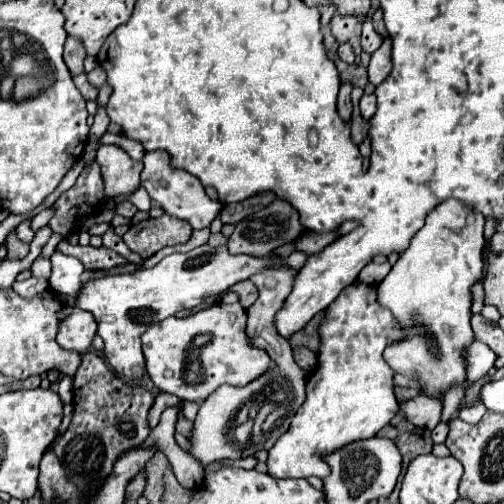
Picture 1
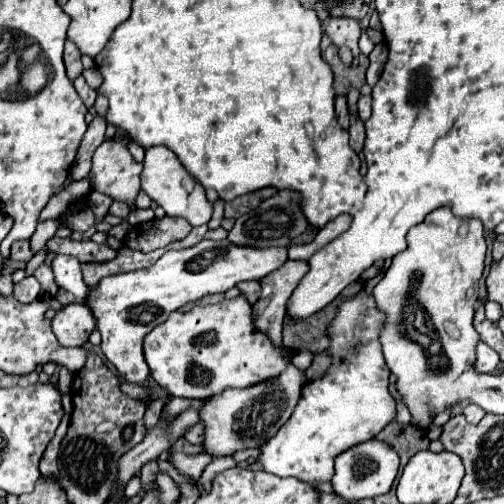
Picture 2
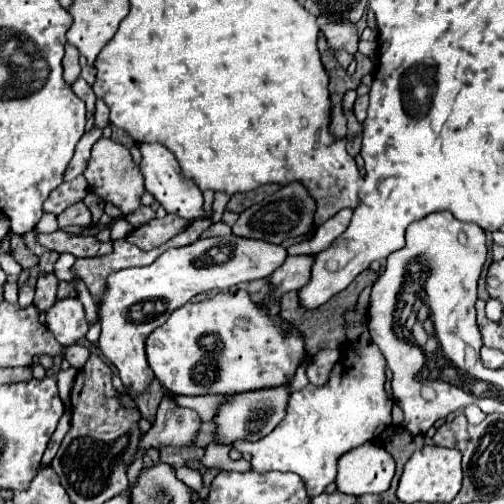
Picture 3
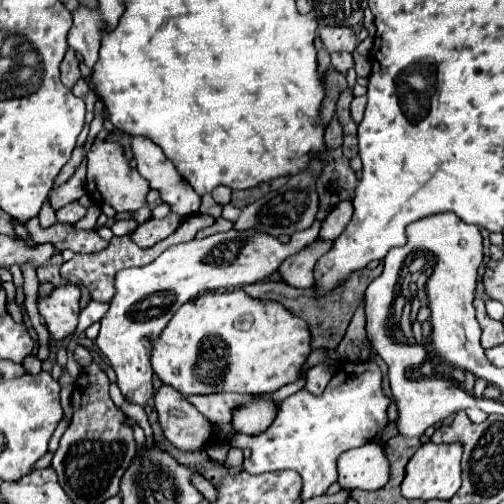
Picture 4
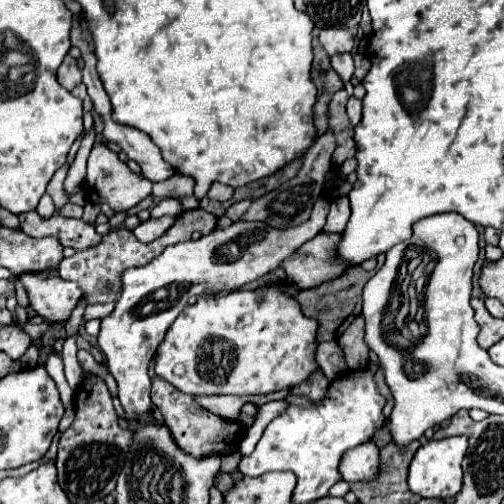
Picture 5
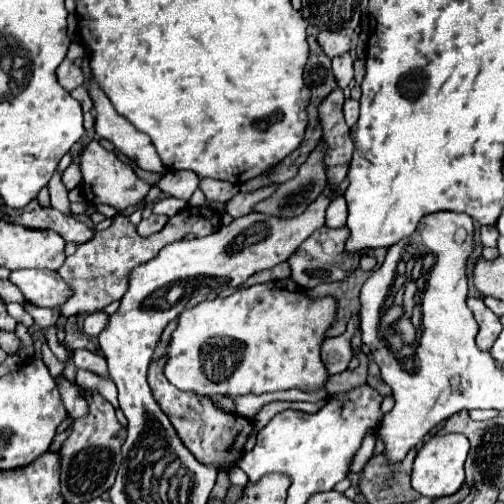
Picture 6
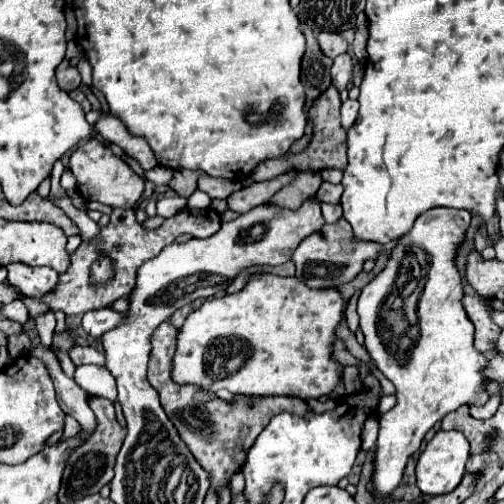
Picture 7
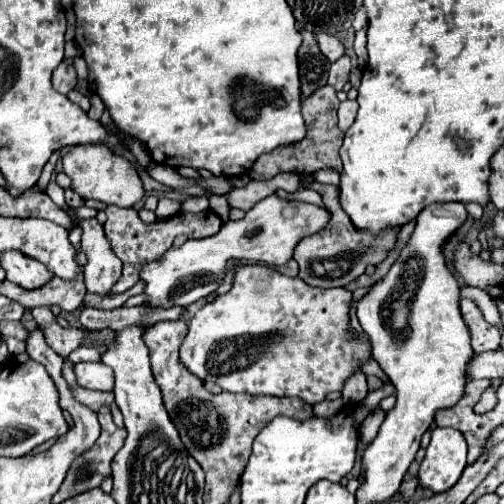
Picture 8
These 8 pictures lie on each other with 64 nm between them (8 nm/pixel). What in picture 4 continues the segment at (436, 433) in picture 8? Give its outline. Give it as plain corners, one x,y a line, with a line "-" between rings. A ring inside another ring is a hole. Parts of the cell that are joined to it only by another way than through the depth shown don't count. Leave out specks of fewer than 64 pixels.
422,444
412,460
408,462
406,476
400,484
402,496
408,500
450,500
460,490
460,458
462,458
462,444

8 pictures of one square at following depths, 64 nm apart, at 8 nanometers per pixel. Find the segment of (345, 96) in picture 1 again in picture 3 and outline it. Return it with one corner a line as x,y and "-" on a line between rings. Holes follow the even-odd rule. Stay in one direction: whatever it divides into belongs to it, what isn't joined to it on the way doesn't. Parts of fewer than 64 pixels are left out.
336,104
332,108
332,124
330,126
332,126
330,130
334,136
338,136
338,138
346,136
346,116
342,112
342,104

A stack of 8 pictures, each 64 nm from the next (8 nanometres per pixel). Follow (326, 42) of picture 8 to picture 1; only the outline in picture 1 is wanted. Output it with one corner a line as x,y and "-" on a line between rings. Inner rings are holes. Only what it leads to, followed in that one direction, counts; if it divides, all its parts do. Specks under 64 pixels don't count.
336,14
330,22
330,28
332,28
332,34
336,36
336,40
342,44
342,42
348,42
352,44
354,52
360,54
362,48
360,48
360,34
362,34
362,22
356,18
356,16
342,16
342,14

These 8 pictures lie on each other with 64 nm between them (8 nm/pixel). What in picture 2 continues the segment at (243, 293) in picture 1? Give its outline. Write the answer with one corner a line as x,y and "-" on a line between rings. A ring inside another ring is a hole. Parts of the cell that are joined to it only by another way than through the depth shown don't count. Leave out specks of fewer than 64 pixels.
252,280
252,282
240,282
238,288
240,288
240,292
246,296
246,300
248,300
250,304
254,304
254,302
258,300
258,296
254,298
254,294
260,292
260,284
258,284
256,280

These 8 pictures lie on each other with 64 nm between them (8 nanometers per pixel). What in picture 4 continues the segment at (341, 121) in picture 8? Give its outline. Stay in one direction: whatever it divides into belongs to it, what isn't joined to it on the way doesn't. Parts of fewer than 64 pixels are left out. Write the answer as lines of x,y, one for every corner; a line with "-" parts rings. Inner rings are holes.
362,96
362,98
354,98
354,100
352,100
350,112
352,112
352,120
354,120
356,124
360,124
362,116
364,116
364,108
366,108
366,96

